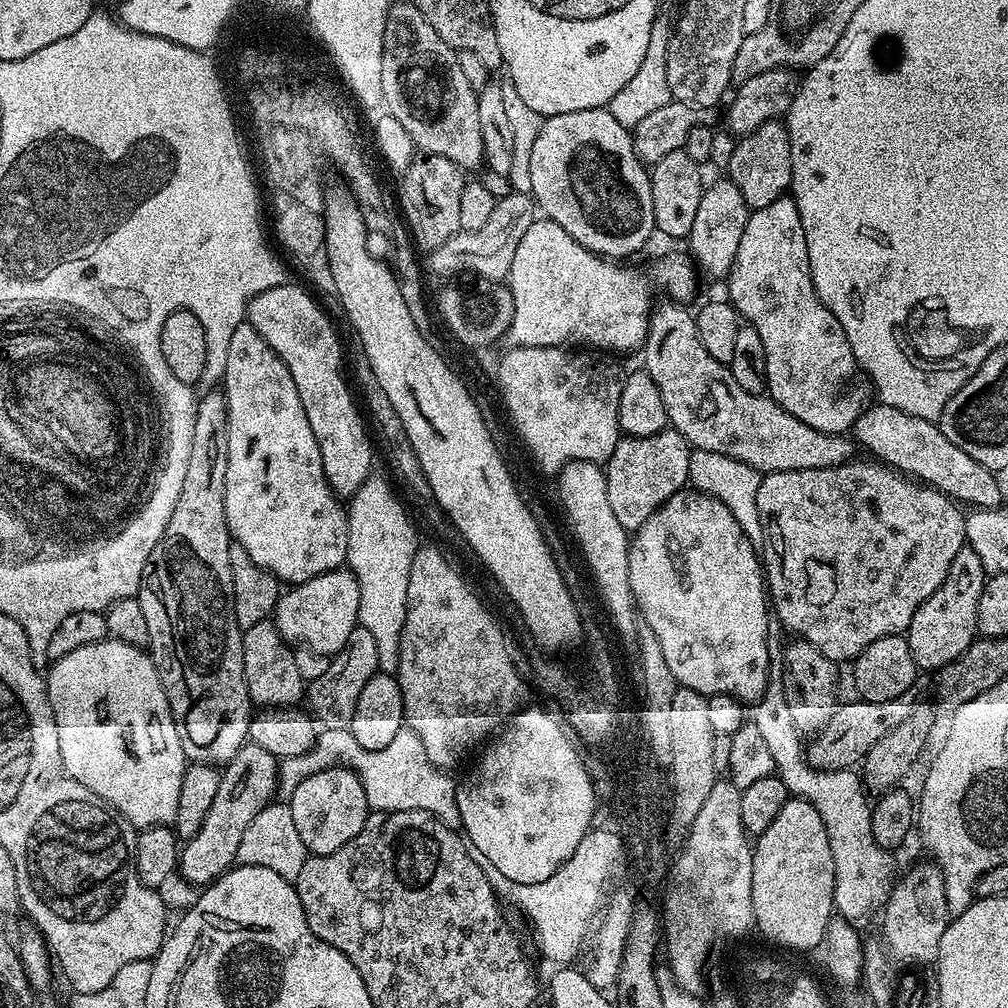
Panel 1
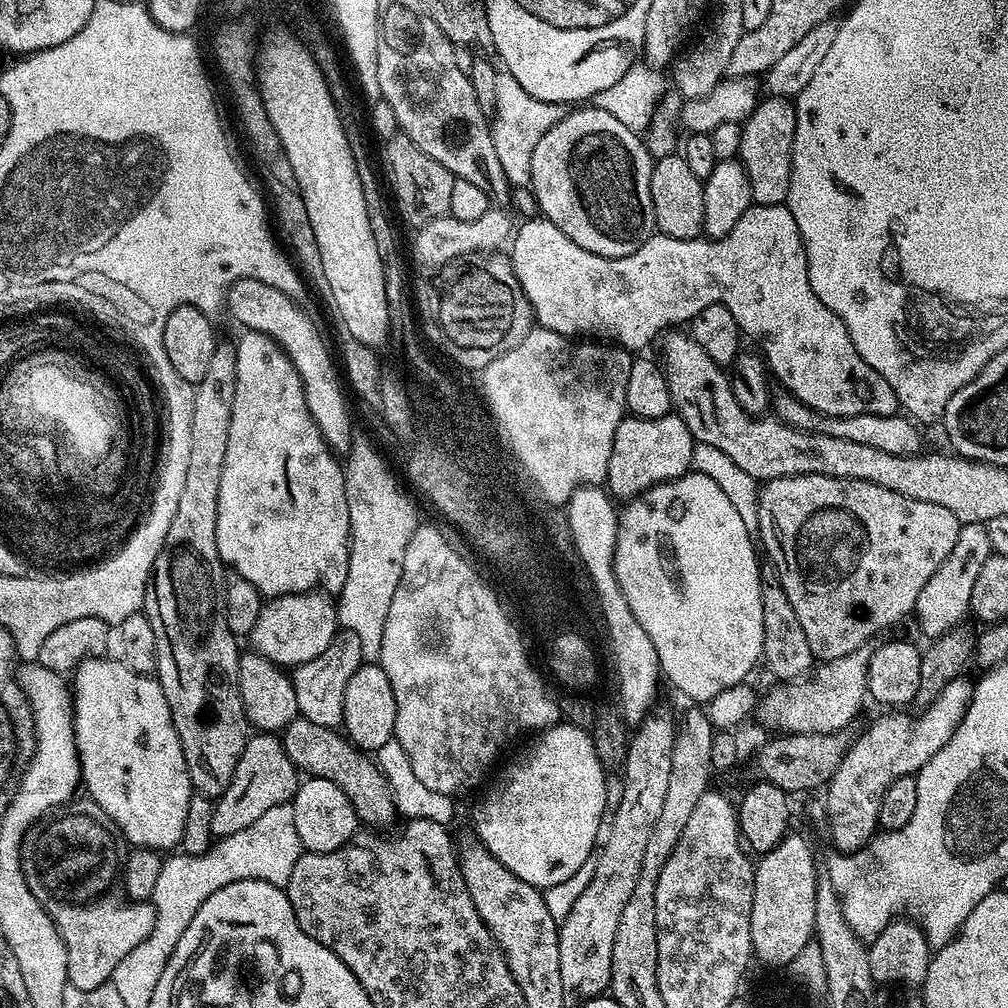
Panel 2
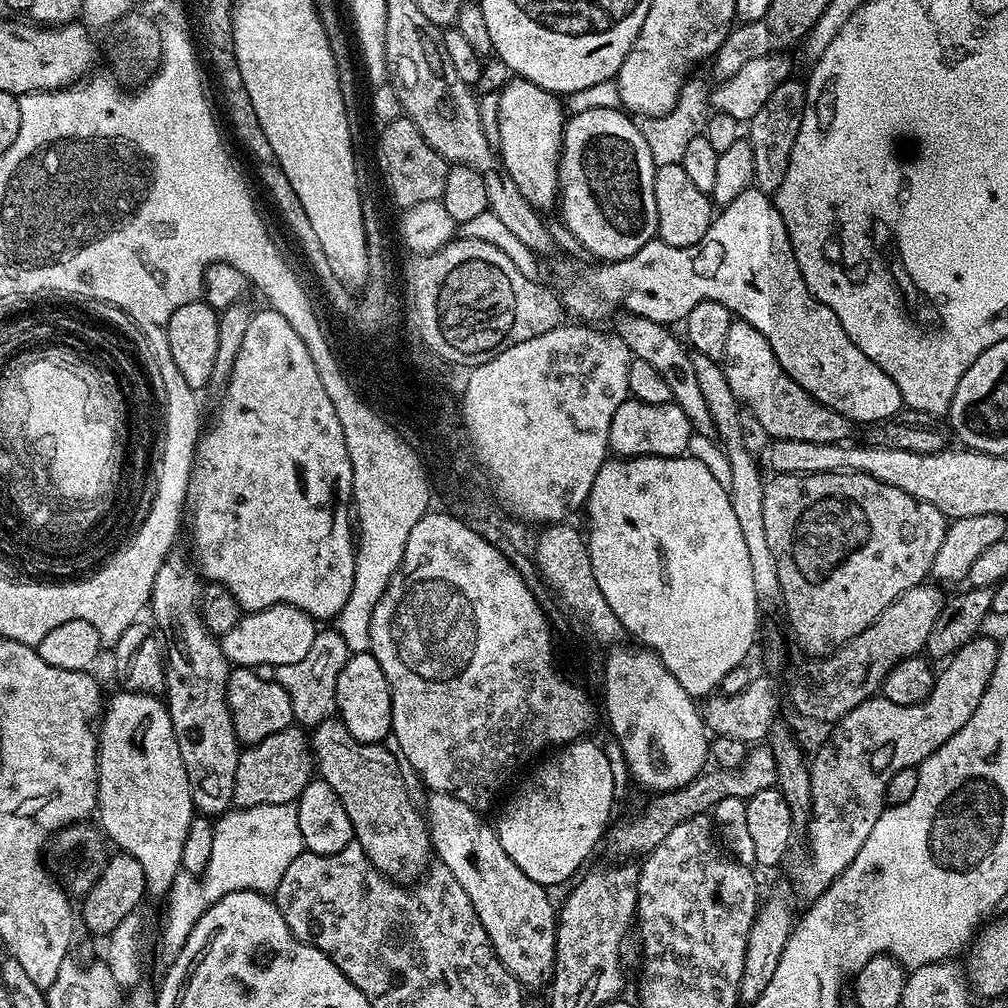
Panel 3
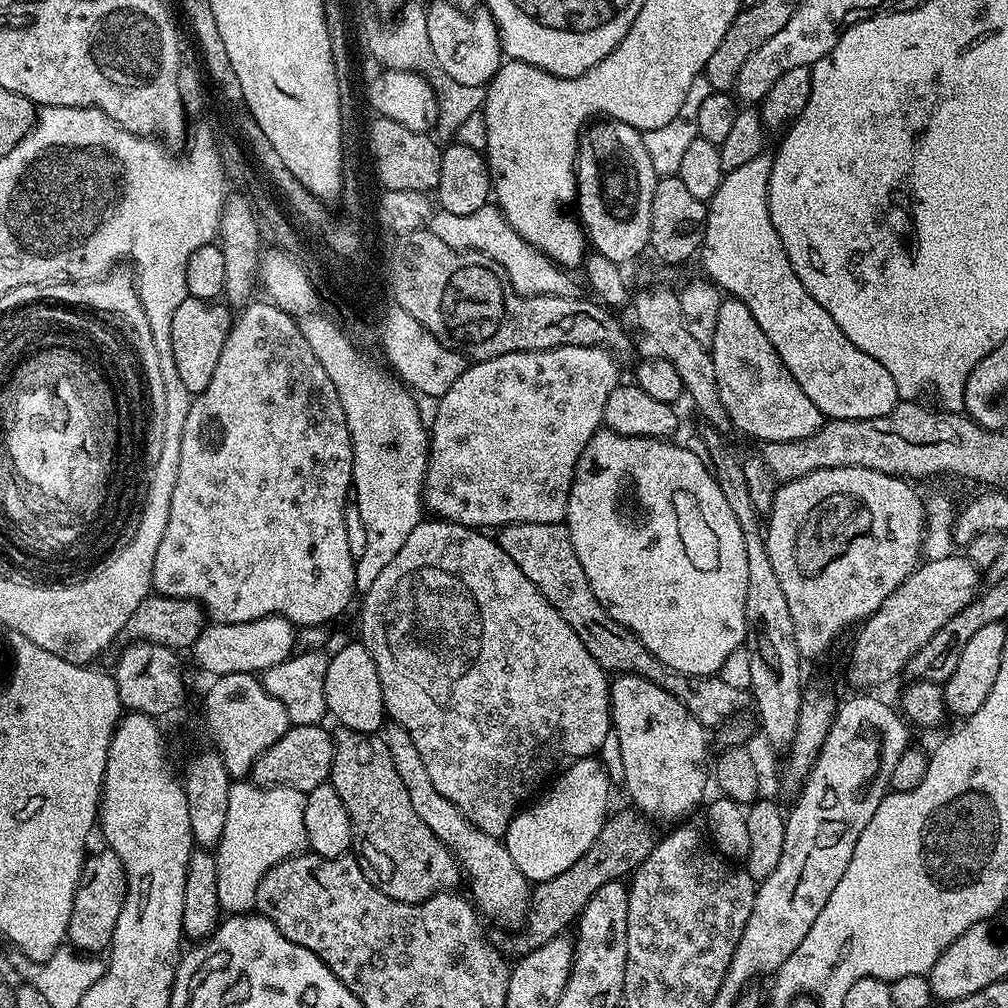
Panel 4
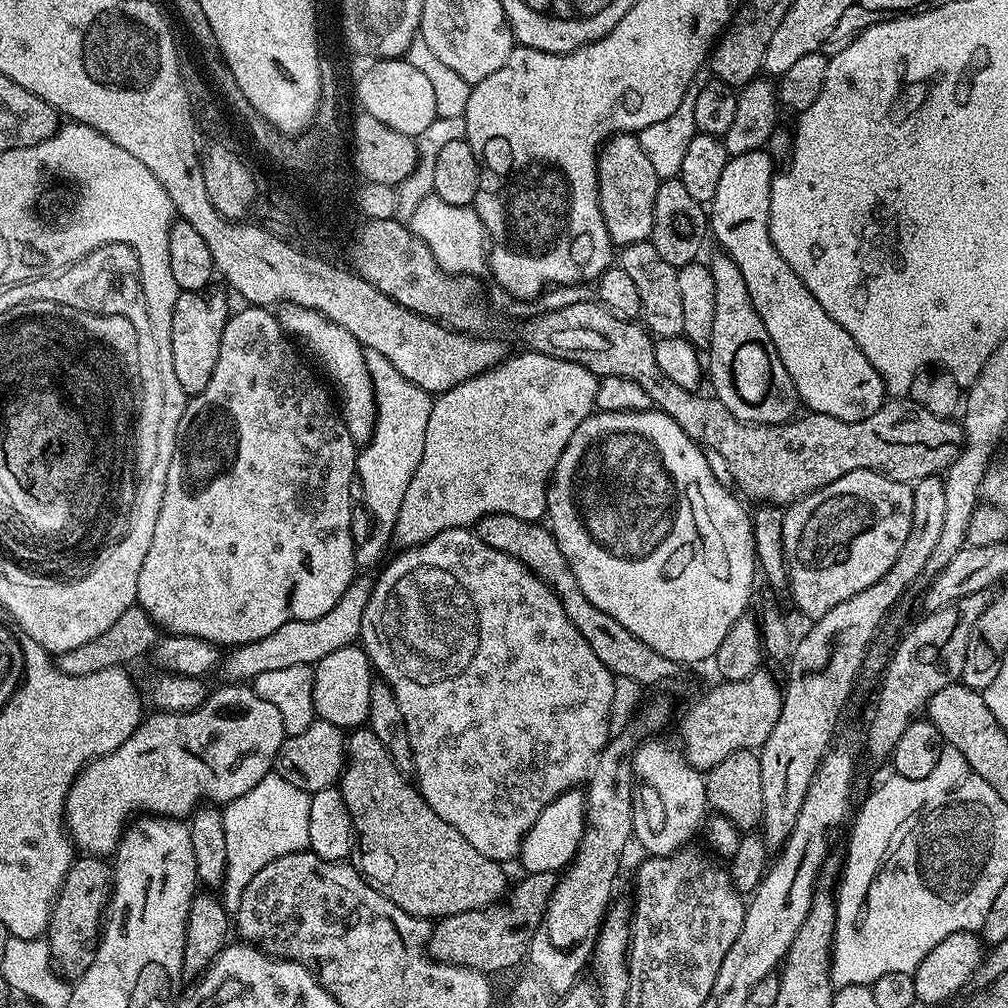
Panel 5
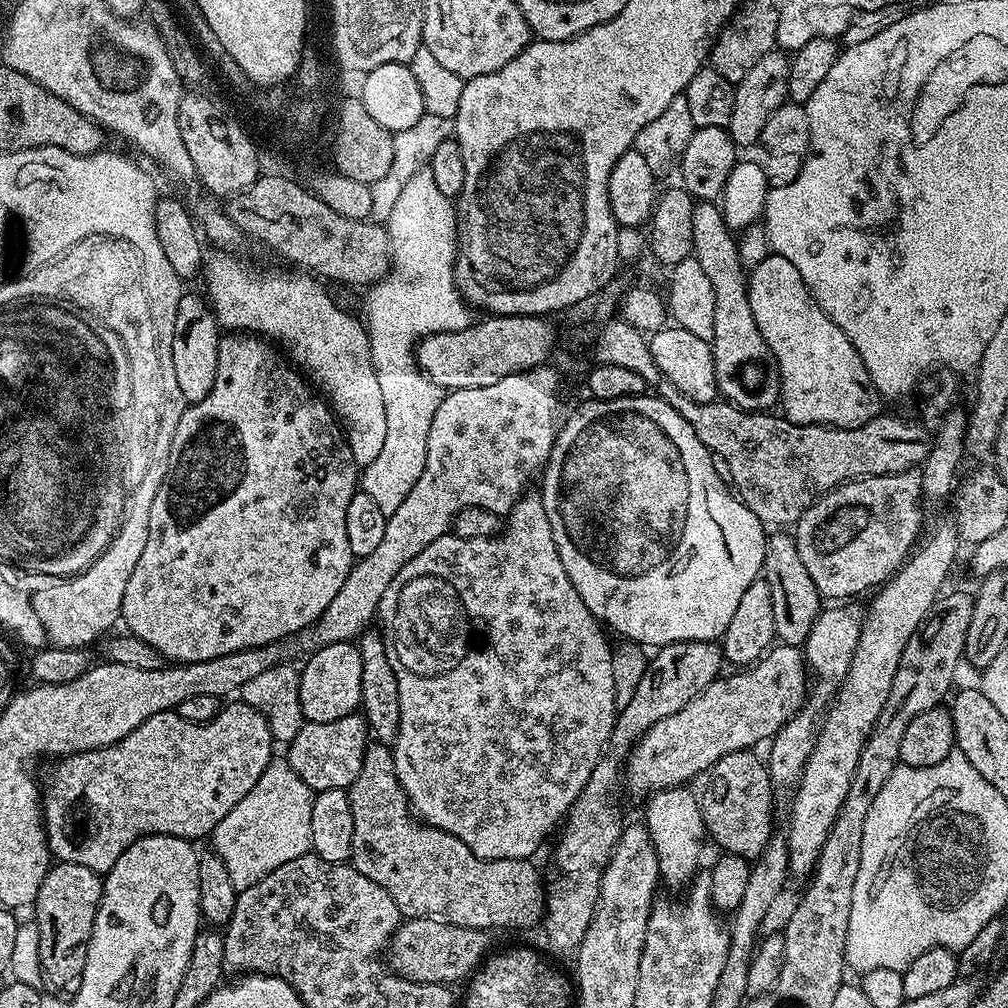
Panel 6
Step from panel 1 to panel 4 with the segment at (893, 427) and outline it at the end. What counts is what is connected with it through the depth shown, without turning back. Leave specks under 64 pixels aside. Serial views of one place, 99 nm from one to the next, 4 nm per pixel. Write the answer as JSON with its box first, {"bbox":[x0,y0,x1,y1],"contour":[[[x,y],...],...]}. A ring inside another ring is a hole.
{"bbox":[710,298,826,445],"contour":[[[735,298],[721,299],[714,342],[710,346],[714,371],[718,373],[720,401],[730,414],[732,427],[745,432],[765,445],[770,442],[790,442],[810,438],[826,422],[826,417],[806,398],[806,390],[798,386],[794,374],[786,370],[778,350],[762,334],[758,318],[750,314],[746,302]]]}

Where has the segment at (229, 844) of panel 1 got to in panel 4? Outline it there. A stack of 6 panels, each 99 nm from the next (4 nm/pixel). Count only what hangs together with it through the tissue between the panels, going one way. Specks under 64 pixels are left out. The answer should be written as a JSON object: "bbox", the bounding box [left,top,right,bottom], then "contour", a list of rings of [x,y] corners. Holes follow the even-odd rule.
{"bbox":[250,724,334,794],"contour":[[[294,724],[288,727],[286,734],[282,734],[282,738],[278,738],[278,742],[274,742],[274,746],[270,746],[270,750],[263,752],[252,763],[250,780],[253,784],[264,786],[281,784],[307,794],[331,777],[333,758],[334,746],[329,729],[320,724]]]}

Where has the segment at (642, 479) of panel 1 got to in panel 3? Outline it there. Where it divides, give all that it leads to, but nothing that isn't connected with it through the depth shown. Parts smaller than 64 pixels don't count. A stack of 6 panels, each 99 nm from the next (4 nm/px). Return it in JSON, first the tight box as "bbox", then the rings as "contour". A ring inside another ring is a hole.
{"bbox":[608,398,693,458],"contour":[[[629,398],[622,402],[622,406],[618,406],[618,410],[614,410],[608,447],[620,458],[683,456],[687,453],[693,434],[690,420],[675,403],[651,404]]]}

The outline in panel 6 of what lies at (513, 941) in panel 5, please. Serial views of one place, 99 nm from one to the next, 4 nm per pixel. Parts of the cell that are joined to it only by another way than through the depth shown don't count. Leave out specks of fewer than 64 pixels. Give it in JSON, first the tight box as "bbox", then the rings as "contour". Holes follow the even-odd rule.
{"bbox":[386,916,489,986],"contour":[[[431,916],[408,918],[388,942],[386,963],[396,975],[419,984],[456,986],[459,980],[467,981],[489,955],[488,936],[485,929],[447,924]]]}

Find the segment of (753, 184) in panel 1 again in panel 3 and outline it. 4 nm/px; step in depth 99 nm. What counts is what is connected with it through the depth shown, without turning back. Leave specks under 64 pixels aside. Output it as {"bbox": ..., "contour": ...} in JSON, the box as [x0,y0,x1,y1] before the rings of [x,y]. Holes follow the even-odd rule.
{"bbox":[746,78,807,194],"contour":[[[795,78],[784,80],[766,98],[762,110],[747,121],[746,139],[750,142],[750,150],[754,150],[755,187],[762,192],[774,194],[782,186],[782,178],[786,178],[786,166],[790,166],[790,150],[794,150],[794,138],[798,138],[798,126],[802,126],[802,114],[806,110],[807,87]]]}

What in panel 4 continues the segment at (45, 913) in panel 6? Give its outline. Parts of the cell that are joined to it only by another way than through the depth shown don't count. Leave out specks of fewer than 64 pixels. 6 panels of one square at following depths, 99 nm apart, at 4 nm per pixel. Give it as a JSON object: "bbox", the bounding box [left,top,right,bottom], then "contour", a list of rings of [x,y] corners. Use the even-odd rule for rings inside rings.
{"bbox":[67,851,128,954],"contour":[[[93,851],[85,859],[74,894],[74,906],[70,910],[67,943],[76,951],[85,954],[104,954],[111,949],[114,926],[118,926],[118,914],[122,914],[122,902],[126,902],[128,889],[126,870],[116,852],[103,851],[96,853]]]}

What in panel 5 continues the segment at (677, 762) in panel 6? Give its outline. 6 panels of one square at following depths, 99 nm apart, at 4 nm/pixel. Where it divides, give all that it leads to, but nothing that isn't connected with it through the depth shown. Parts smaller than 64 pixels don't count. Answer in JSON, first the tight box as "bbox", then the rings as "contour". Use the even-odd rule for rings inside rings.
{"bbox":[680,670,784,770],"contour":[[[759,670],[742,681],[725,680],[718,684],[685,714],[680,724],[684,756],[701,770],[718,766],[722,758],[730,758],[738,750],[759,750],[766,738],[770,738],[784,701],[781,681],[776,681],[766,670]]]}

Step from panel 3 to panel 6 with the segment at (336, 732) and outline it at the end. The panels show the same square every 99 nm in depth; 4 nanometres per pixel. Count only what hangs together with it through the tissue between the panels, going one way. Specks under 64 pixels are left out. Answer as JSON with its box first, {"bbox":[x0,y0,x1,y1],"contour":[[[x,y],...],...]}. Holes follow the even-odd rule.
{"bbox":[346,743,546,928],"contour":[[[369,743],[362,758],[362,770],[358,778],[346,789],[350,798],[350,814],[354,814],[354,842],[352,843],[353,868],[357,868],[370,882],[378,882],[382,890],[394,898],[401,917],[415,918],[431,916],[434,920],[444,920],[447,924],[457,924],[467,928],[532,928],[544,918],[544,897],[546,884],[542,872],[527,860],[483,860],[452,832],[438,830],[417,818],[408,804],[406,790],[396,777],[392,749],[387,744]]]}

